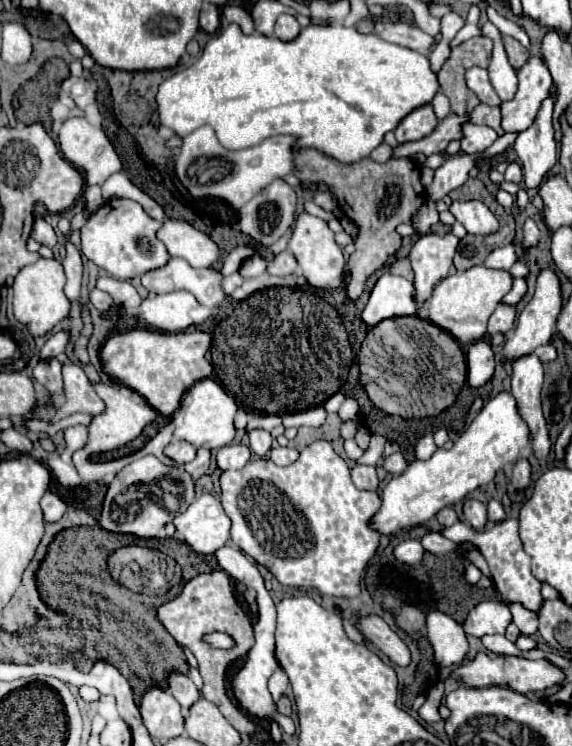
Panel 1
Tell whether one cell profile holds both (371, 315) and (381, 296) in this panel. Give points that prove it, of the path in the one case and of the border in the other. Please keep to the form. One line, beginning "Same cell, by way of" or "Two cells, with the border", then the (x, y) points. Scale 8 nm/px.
Same cell, by way of (373, 305)

